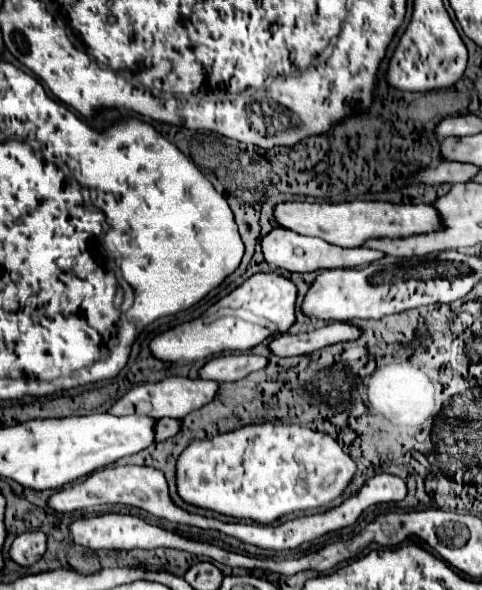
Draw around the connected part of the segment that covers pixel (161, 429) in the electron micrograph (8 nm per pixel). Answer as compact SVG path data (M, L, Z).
M157 419L157 423L155 423L155 441L161 443L161 441L177 435L179 425L181 425L181 421L175 421L175 419Z

